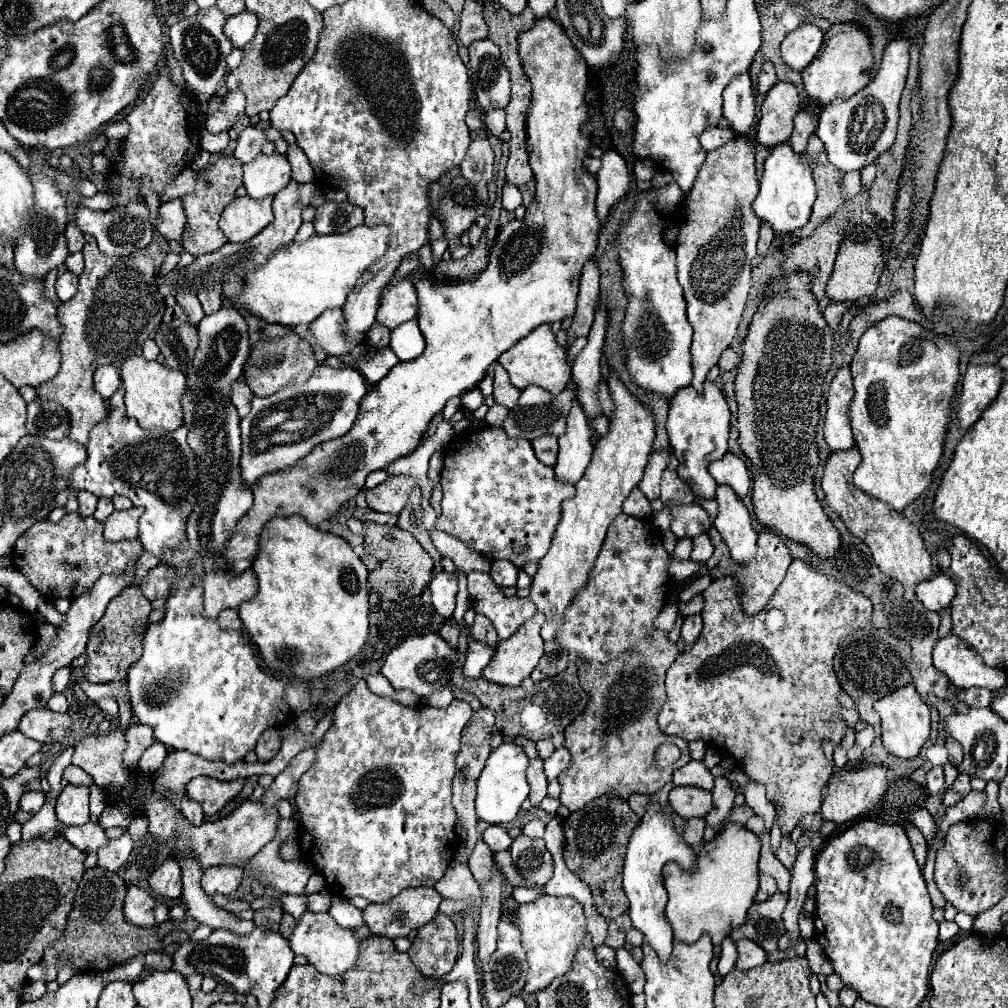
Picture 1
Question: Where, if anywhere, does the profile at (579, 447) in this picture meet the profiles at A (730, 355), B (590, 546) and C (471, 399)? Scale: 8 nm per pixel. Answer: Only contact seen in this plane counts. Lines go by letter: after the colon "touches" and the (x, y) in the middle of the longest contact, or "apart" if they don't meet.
A: apart
B: touches (587, 465)
C: apart

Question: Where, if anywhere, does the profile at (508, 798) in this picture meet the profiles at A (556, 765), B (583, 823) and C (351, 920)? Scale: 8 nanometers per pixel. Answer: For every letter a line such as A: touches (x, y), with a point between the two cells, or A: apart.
A: apart
B: apart
C: apart

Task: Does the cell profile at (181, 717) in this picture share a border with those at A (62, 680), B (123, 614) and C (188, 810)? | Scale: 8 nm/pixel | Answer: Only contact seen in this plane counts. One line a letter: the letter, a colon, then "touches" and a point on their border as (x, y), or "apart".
A: apart
B: touches (140, 654)
C: apart

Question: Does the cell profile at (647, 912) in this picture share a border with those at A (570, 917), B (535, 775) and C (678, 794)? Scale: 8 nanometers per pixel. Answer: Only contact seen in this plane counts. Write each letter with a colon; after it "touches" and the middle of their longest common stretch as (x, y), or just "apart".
A: apart
B: apart
C: touches (670, 808)

